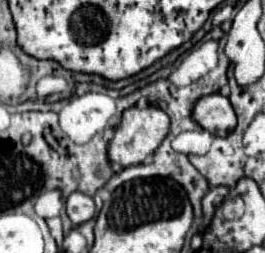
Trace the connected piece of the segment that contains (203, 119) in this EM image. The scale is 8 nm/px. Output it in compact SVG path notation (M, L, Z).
M218 93L202 97L196 103L192 117L202 129L206 129L218 137L228 135L232 131L232 127L236 127L236 113L234 113L228 97L222 97Z

